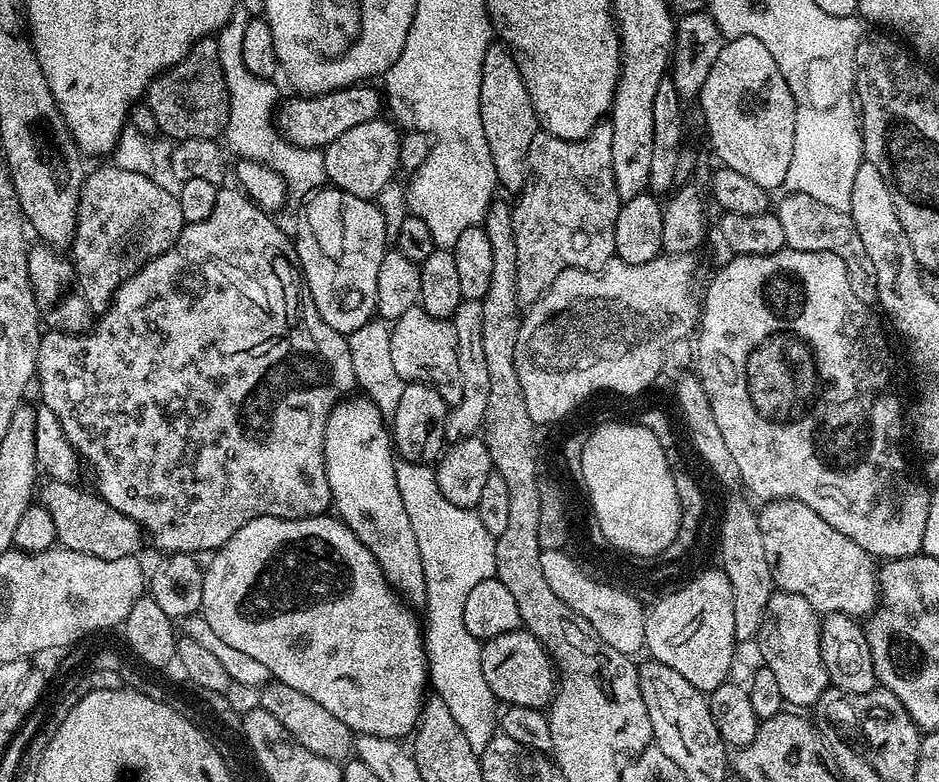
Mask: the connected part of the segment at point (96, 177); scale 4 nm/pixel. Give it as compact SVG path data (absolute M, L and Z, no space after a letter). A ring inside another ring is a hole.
M113 164L102 166L94 172L89 171L85 175L81 188L77 224L70 243L70 256L76 271L77 287L91 311L98 316L104 313L109 308L120 283L140 269L148 260L165 253L174 246L174 242L185 230L186 225L182 218L179 197L163 190L150 176L129 172ZM138 234L140 236L138 241L130 240Z

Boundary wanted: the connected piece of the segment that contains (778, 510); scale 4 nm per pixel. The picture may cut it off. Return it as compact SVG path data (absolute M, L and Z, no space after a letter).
M769 500L758 515L766 562L770 562L772 583L779 591L802 594L821 614L841 612L864 618L876 611L880 594L878 564L858 542L838 534L826 518L818 518L810 506L797 500Z

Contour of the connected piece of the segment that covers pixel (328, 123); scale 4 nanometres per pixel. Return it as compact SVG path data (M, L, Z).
M352 84L349 88L339 88L338 90L334 90L333 92L323 92L322 94L318 94L317 96L305 96L303 94L293 95L293 100L288 100L279 105L278 111L274 117L276 121L276 127L280 130L280 135L284 137L284 139L289 140L289 142L294 145L296 148L318 148L325 149L328 147L330 142L334 142L334 138L338 138L338 134L346 134L346 130L350 130L353 126L358 126L362 122L366 122L367 120L375 120L377 117L381 115L382 112L382 92L379 87L376 88L364 88L368 86L361 86L360 84Z

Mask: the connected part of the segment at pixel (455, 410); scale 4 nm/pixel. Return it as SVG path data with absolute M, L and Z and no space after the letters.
M461 300L451 322L454 326L454 334L458 334L458 374L462 378L462 398L455 406L449 407L444 438L445 441L455 442L467 436L475 436L483 429L486 401L488 395L490 395L490 377L486 371L486 358L482 347L482 306L480 301Z

